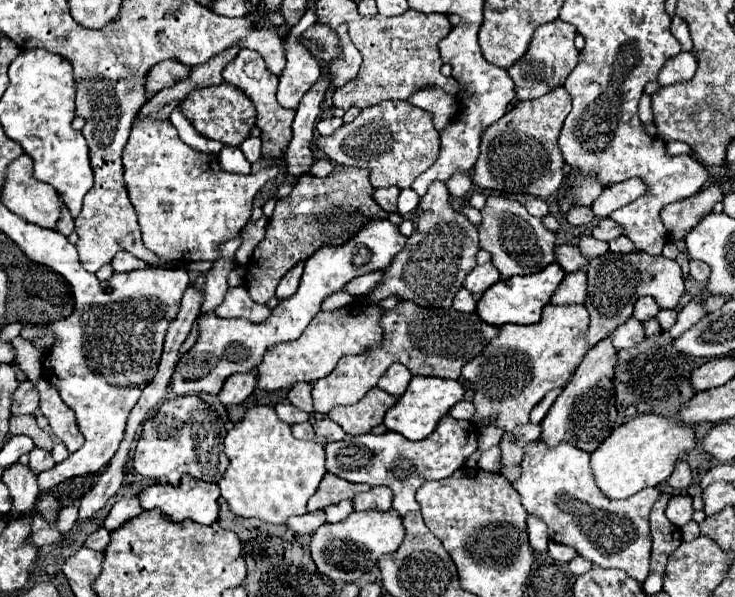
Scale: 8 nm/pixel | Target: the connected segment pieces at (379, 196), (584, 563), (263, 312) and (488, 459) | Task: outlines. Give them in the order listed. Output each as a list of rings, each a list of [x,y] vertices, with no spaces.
[[[390,186],[390,188],[378,188],[374,190],[374,200],[386,210],[386,212],[396,212],[396,198],[400,190]]]
[[[576,556],[574,560],[570,560],[570,562],[568,562],[568,566],[570,566],[570,572],[572,572],[574,576],[586,574],[586,572],[592,568],[592,564],[590,564],[588,560],[584,560],[582,556]]]
[[[244,286],[228,288],[224,302],[214,312],[218,318],[244,318],[244,320],[250,320],[256,324],[268,320],[272,314],[272,310],[268,306],[256,304]]]
[[[492,446],[490,450],[482,452],[480,460],[478,460],[478,466],[486,472],[498,472],[502,468],[502,462],[500,462],[500,448],[498,446]]]

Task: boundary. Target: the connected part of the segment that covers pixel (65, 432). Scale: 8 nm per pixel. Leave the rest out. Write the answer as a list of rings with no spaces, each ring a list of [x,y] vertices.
[[[44,378],[38,380],[34,388],[40,394],[40,412],[48,418],[52,432],[60,442],[66,444],[68,452],[76,452],[84,444],[84,438],[78,430],[74,412],[62,402],[58,390],[52,384],[48,384]]]

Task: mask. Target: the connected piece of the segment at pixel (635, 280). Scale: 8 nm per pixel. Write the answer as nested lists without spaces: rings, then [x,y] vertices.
[[[606,252],[598,258],[592,258],[586,266],[588,274],[588,296],[586,310],[590,312],[590,328],[588,328],[588,344],[594,346],[602,338],[610,334],[616,326],[626,322],[632,316],[634,302],[642,296],[652,296],[660,308],[676,308],[680,296],[684,294],[684,278],[678,262],[666,256],[652,256],[648,252],[628,252],[614,254]]]

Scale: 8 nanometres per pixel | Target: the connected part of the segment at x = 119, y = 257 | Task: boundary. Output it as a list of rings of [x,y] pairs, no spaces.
[[[118,252],[116,256],[114,256],[114,260],[112,260],[112,266],[114,266],[114,270],[116,272],[130,272],[130,270],[142,270],[142,268],[170,268],[170,266],[162,266],[162,264],[148,264],[148,262],[144,262],[144,260],[140,260],[140,258],[136,258],[136,256],[132,256],[130,252]]]

